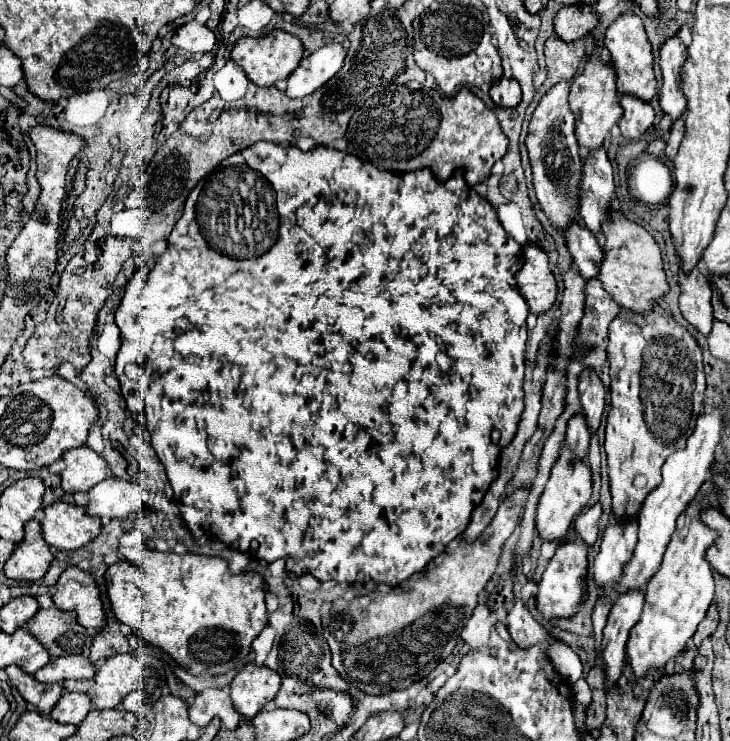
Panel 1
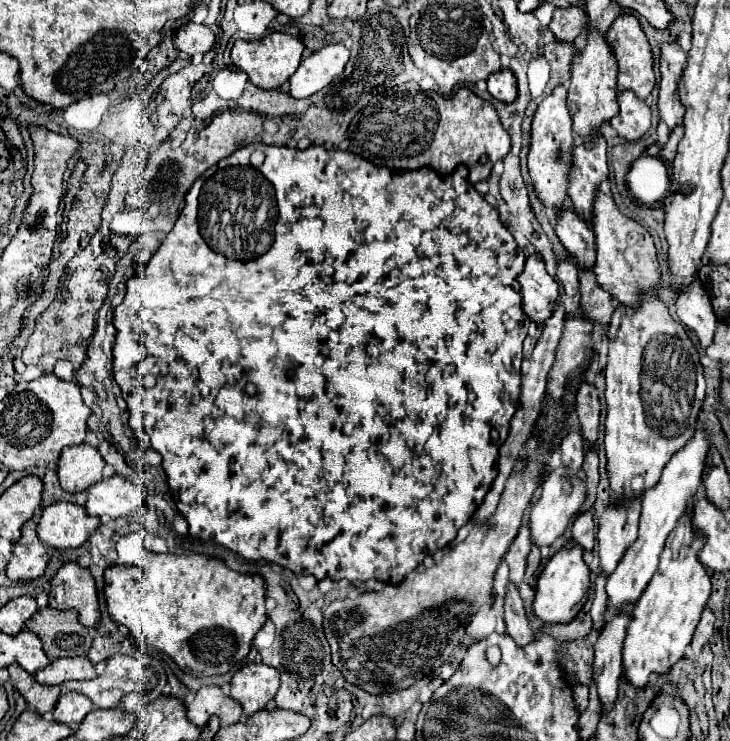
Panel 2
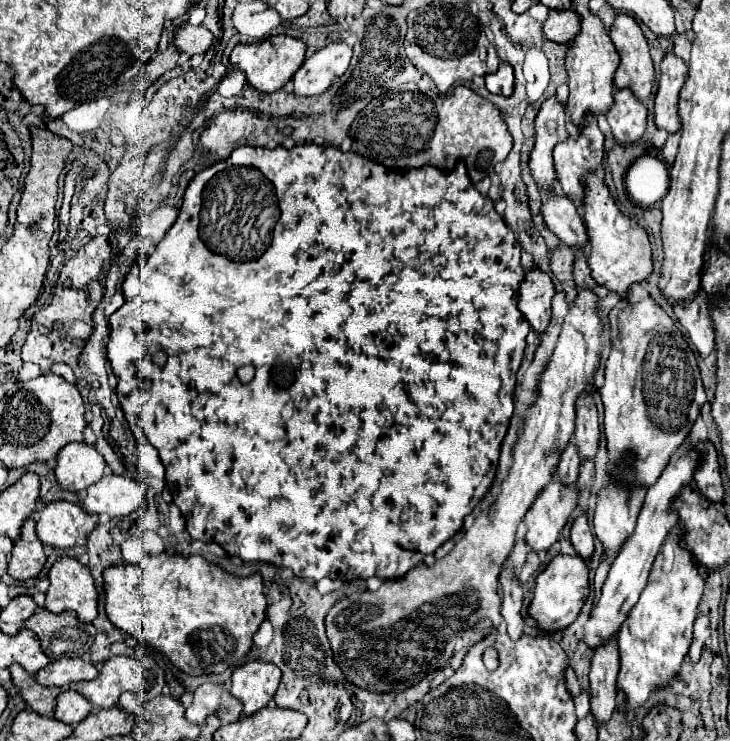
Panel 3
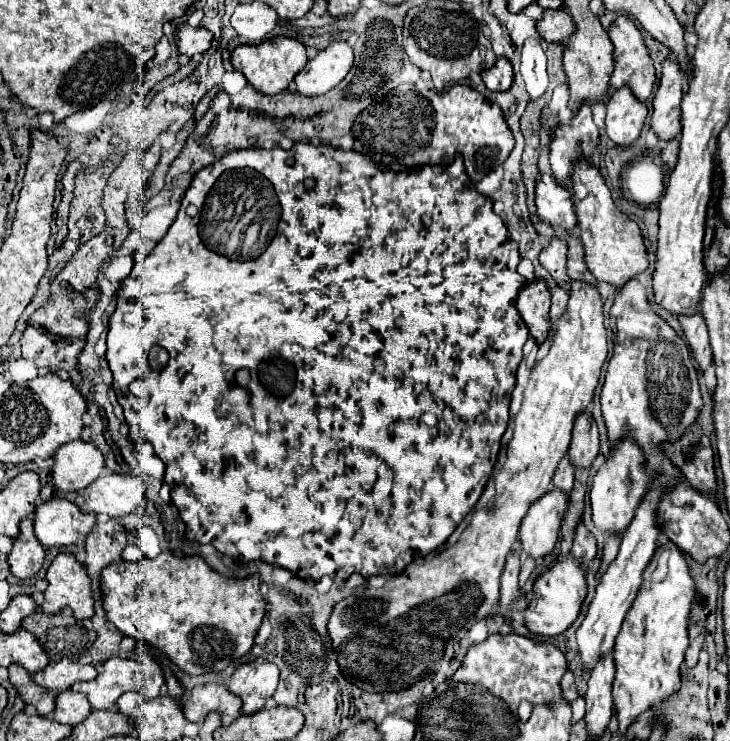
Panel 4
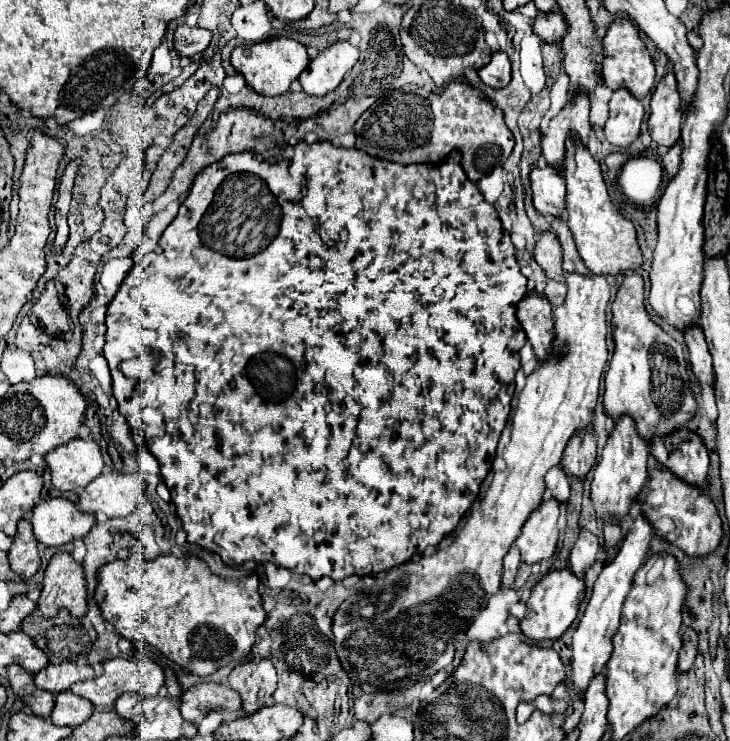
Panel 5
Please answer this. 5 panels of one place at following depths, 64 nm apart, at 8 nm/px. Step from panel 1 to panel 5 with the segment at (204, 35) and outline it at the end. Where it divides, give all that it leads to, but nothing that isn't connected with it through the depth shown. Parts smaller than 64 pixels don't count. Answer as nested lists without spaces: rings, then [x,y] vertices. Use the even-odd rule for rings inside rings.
[[[178,26],[176,32],[174,32],[174,50],[178,56],[196,56],[200,52],[204,52],[210,44],[210,38],[212,34],[200,26]]]

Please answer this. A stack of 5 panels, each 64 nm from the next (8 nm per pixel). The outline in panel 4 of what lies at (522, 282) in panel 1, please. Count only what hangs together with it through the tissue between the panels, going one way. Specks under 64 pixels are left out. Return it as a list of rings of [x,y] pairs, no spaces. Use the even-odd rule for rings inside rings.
[[[536,280],[530,282],[518,296],[516,308],[526,322],[526,328],[530,336],[536,340],[536,344],[542,344],[548,338],[548,332],[552,328],[550,322],[550,292],[546,282]]]

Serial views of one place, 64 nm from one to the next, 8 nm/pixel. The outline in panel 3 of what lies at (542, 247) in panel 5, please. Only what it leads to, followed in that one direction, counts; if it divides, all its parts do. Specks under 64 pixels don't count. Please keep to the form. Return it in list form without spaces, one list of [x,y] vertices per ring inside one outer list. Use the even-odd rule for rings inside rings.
[[[560,244],[556,250],[548,254],[548,258],[550,258],[550,270],[562,284],[562,290],[568,296],[568,304],[570,304],[576,296],[576,284],[572,280],[572,248]]]

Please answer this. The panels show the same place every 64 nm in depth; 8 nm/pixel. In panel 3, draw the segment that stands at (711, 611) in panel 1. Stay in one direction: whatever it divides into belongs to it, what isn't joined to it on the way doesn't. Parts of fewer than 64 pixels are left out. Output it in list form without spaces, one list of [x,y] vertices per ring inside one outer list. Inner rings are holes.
[[[698,616],[696,622],[694,622],[694,634],[692,634],[692,644],[690,644],[690,660],[692,662],[698,662],[700,658],[700,652],[704,648],[704,642],[710,638],[710,622],[708,622],[708,616]]]

